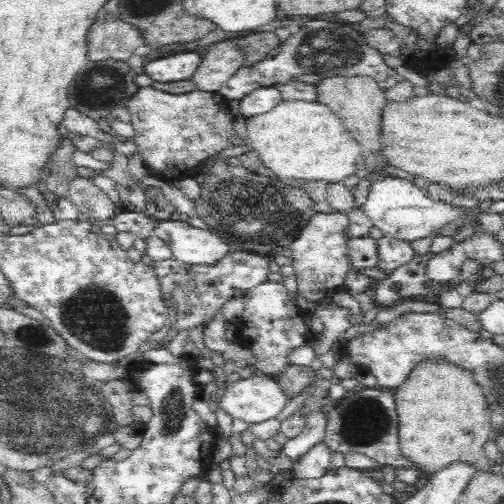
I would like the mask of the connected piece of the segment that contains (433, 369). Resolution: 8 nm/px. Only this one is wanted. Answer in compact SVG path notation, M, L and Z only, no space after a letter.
M426 364L412 372L410 378L404 382L393 394L395 409L398 415L397 439L400 454L411 464L417 472L416 484L410 490L419 488L436 472L448 468L450 464L464 463L478 472L487 472L492 460L484 453L484 444L489 438L489 420L487 410L481 397L480 389L471 382L469 374L454 368L449 364Z

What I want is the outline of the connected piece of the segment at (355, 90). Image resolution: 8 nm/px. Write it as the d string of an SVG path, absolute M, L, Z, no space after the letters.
M353 73L352 75L332 74L321 77L314 84L315 101L325 104L341 120L344 128L363 148L366 168L371 172L384 166L385 162L377 158L377 132L381 106L386 102L385 92L370 75Z

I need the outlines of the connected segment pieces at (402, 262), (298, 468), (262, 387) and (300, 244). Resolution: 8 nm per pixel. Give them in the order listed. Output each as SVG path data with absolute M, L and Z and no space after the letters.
M382 236L376 240L377 264L376 271L382 275L390 275L395 269L412 263L414 257L414 246L410 240L400 240L390 236Z
M320 442L302 459L294 461L289 474L291 479L316 480L322 478L328 468L331 468L331 452Z
M253 374L228 384L219 404L232 420L242 420L251 426L276 418L286 403L285 394L277 387L274 377Z
M346 213L332 215L315 214L300 230L298 237L289 245L292 256L290 266L294 270L294 277L298 282L298 294L317 303L326 297L332 297L340 288L344 288L344 281L349 271L347 242L349 239L345 231L349 226Z

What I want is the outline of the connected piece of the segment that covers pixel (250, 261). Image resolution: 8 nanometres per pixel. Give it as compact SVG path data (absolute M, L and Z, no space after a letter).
M231 250L216 264L184 264L176 258L168 258L154 263L153 270L161 289L163 303L172 310L174 318L170 322L170 332L190 332L208 322L221 312L228 300L242 298L254 286L267 280L268 259L270 256L258 256L249 252Z

